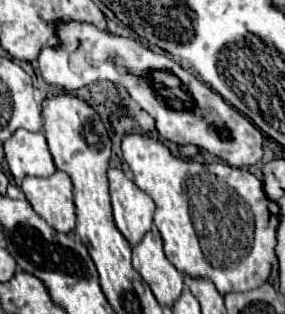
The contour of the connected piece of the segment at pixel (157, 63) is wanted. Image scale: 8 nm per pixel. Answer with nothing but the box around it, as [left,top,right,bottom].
[37,20,263,168]

